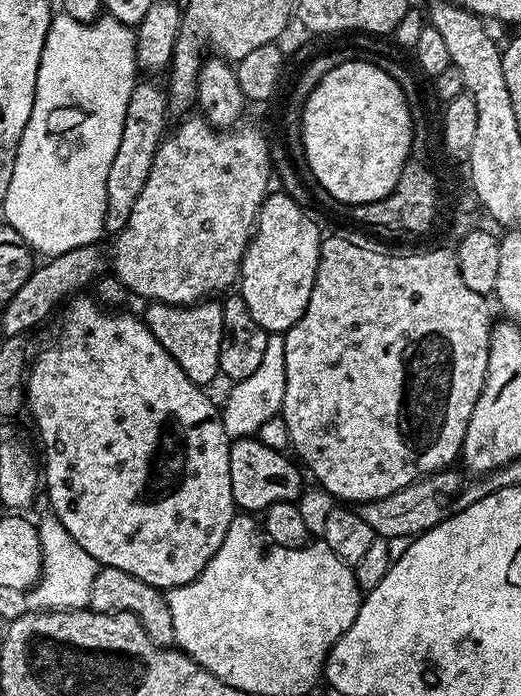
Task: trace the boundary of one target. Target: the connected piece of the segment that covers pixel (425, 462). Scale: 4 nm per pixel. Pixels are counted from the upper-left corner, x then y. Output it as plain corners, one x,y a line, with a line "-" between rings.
325,235
320,242
320,261
318,262
318,270
314,278
314,290
310,290
310,302
306,306
306,310
302,314
302,318
298,318
298,322
294,322
294,326
283,333
284,337
284,357
286,358
286,394
284,395
284,407
282,409
282,417
286,424
286,430
289,432
289,442
291,451
294,453
295,459
306,469
307,475
313,476
315,483
319,487
327,490
331,496
340,502
351,502
353,505
369,504
371,500
378,498
386,498
386,494
394,494
398,490
402,490
406,486
410,486
416,480
429,476
432,472
439,472
453,463
452,459
460,456
460,448
464,444
466,438
466,426
470,422
470,414
474,414
474,402
478,402
478,398
482,394
482,386
486,378
486,362
488,361
488,333
494,323
494,316
488,313
489,301
485,297
480,296
474,290
470,290
470,286
466,286
466,282
462,282
462,270
456,261
456,253
450,247
448,248
432,248
429,252
391,252
388,248
375,248
372,244
363,244
360,240
351,240
348,236
328,236

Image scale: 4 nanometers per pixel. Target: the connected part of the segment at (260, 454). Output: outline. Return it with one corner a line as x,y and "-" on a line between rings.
242,436
233,439
228,445
228,453
230,454
232,497
237,509
243,510
245,513
263,513
265,508
274,506
274,502
299,501
305,491
305,477
302,475
297,461
292,458
287,460
287,455
283,451
271,449
256,436

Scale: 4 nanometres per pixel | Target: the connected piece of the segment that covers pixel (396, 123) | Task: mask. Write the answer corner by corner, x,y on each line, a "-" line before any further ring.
350,59
326,73
302,105
300,126
306,161
337,205
369,204
386,198
398,186
398,178
413,155
412,114
406,94
372,60

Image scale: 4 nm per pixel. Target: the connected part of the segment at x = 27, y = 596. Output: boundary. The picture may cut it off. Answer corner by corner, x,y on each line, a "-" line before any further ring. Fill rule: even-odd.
51,514
45,515
44,521
39,521
39,533
41,540
41,574
40,579
35,585
23,593
22,598
28,604
29,609
37,612
66,612
74,608
86,608
90,605
90,586
94,586
94,578
98,571
98,565
74,538
70,538
70,530
62,526
62,522
56,516

